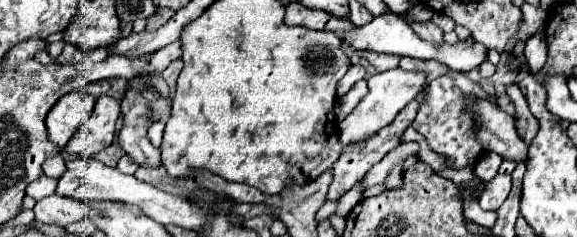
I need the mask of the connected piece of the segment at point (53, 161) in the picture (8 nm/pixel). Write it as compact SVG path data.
M57 154L55 158L49 158L49 160L43 164L43 170L45 170L45 176L59 180L59 178L63 176L63 172L65 172L65 162L63 162L61 154Z

